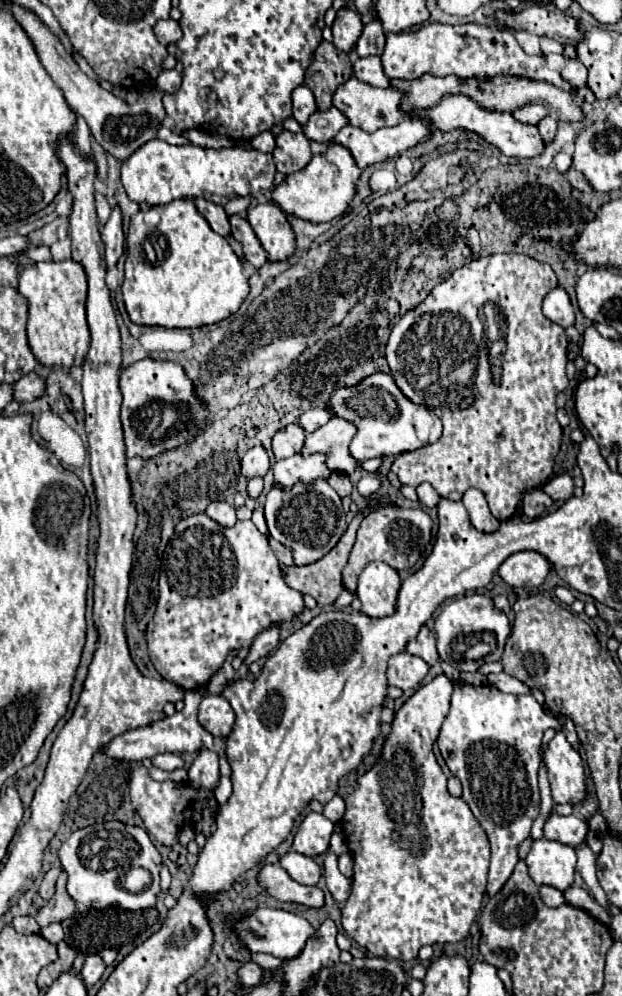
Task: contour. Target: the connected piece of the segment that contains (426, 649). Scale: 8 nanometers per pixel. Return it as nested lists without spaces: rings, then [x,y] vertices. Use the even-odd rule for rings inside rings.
[[[423,626],[421,632],[419,632],[419,636],[417,636],[413,642],[407,644],[407,652],[413,654],[413,656],[423,658],[429,666],[433,666],[433,664],[437,664],[437,660],[439,660],[435,642],[437,642],[437,640],[435,640],[435,634],[431,634],[431,630],[429,630],[427,626]]]

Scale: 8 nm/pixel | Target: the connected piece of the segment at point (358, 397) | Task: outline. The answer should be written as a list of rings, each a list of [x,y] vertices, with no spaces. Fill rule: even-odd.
[[[383,372],[367,376],[367,380],[361,380],[359,384],[355,384],[355,388],[337,388],[329,396],[327,406],[331,408],[333,416],[355,424],[357,434],[349,444],[349,454],[357,462],[365,462],[375,456],[397,456],[401,452],[409,452],[429,444],[429,434],[435,420],[433,412],[407,400],[397,388],[391,374]]]

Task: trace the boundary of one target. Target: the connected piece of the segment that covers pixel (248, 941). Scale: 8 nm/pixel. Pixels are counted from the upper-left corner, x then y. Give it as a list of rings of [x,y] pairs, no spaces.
[[[257,908],[247,914],[241,914],[239,918],[231,914],[229,920],[225,920],[225,924],[231,928],[231,934],[235,934],[249,952],[267,952],[281,960],[295,958],[303,950],[307,938],[315,934],[315,928],[305,918],[277,908]]]

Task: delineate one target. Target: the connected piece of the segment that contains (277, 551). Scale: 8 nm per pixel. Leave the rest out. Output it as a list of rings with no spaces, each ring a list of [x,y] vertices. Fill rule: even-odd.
[[[267,536],[267,542],[269,542],[269,548],[273,550],[273,554],[275,554],[283,564],[287,564],[287,566],[291,566],[291,564],[293,564],[291,552],[289,552],[283,544],[279,544],[279,542],[277,542],[277,540],[273,540],[271,536]]]

